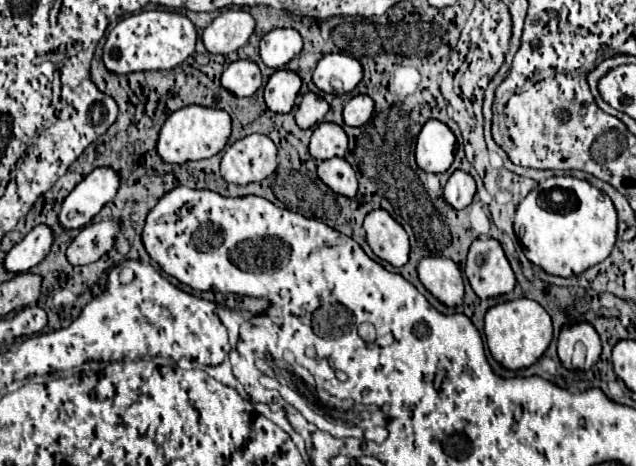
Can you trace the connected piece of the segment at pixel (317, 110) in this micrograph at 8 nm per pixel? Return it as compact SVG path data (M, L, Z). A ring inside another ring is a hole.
M308 91L304 97L302 97L302 103L298 105L296 109L296 123L302 127L302 129L310 129L310 127L316 127L318 123L324 121L324 115L328 113L328 103L318 97L316 93Z

